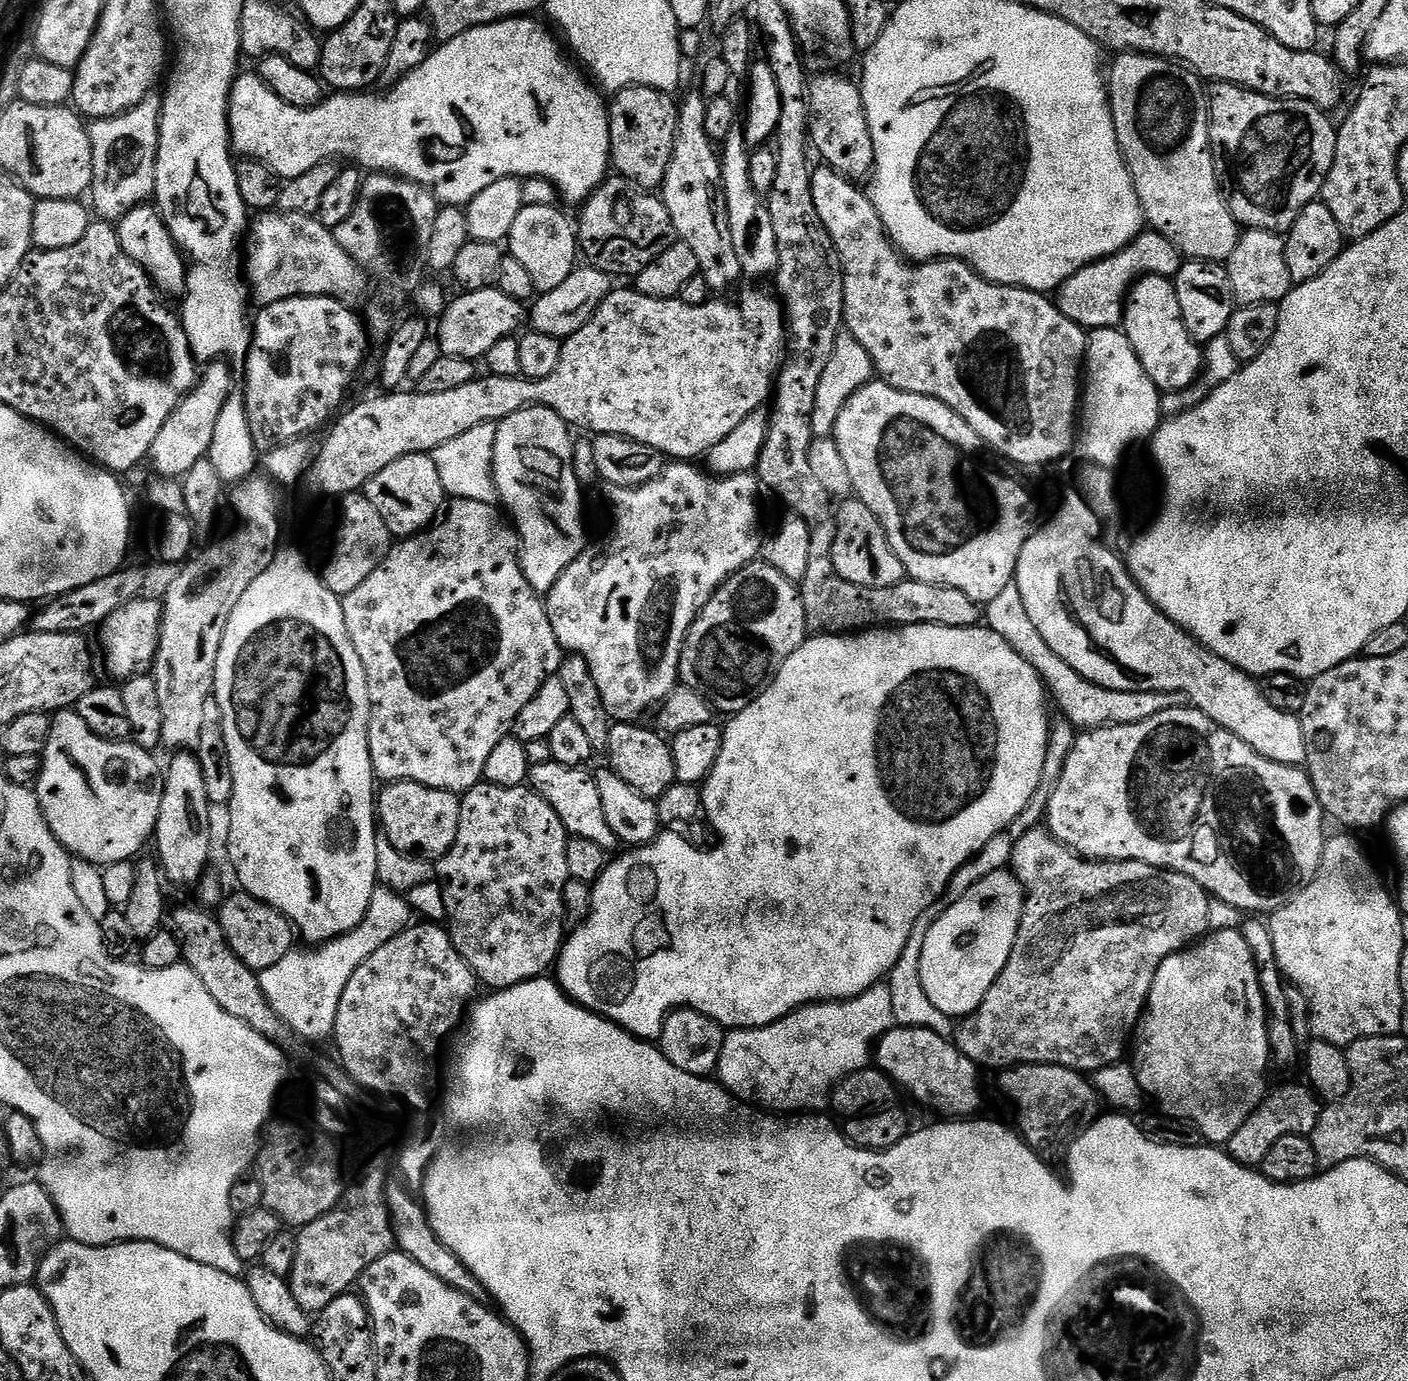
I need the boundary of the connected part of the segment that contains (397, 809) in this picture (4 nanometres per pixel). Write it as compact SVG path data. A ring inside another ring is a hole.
M394 780L379 789L376 814L382 835L400 852L435 862L445 856L458 838L461 797L454 792L434 790L409 780Z

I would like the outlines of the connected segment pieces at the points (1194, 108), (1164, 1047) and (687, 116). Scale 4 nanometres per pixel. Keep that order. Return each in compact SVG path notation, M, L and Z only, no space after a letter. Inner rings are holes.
M1120 54L1115 59L1112 73L1109 71L1106 76L1108 103L1112 106L1118 146L1128 163L1128 173L1132 176L1145 221L1193 261L1228 261L1242 232L1228 209L1222 180L1216 170L1216 158L1212 154L1212 113L1206 88L1204 92L1205 81L1183 64L1163 60L1160 56Z
M1224 928L1221 932L1209 931L1199 942L1175 952L1162 966L1158 966L1158 974L1154 974L1154 986L1148 995L1148 1002L1144 1006L1144 1014L1140 1018L1134 1033L1134 1052L1136 1048L1136 1060L1134 1067L1138 1082L1144 1087L1145 1093L1149 1097L1156 1099L1156 1104L1168 1116L1173 1116L1176 1120L1189 1120L1196 1124L1196 1128L1205 1136L1207 1143L1212 1146L1224 1146L1234 1134L1238 1134L1238 1126L1250 1118L1253 1105L1261 1099L1262 1091L1260 1087L1264 1084L1264 1075L1268 1072L1268 1064L1273 1063L1272 1040L1268 1036L1268 1006L1264 1003L1262 986L1258 978L1258 970L1254 962L1254 954L1246 942L1243 931L1232 928ZM1236 1099L1240 1099L1244 1104L1236 1104Z
M700 90L679 101L676 145L662 185L662 199L666 210L670 210L677 237L694 250L694 258L698 258L698 266L712 293L728 294L724 292L730 291L742 280L742 273L734 250L734 238L730 234L718 148L706 130L708 105L709 101Z

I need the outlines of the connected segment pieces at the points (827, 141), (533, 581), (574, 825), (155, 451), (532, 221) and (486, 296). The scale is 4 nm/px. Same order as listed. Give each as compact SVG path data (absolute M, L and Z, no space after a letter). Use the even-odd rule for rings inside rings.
M824 74L821 80L810 84L808 135L811 147L820 151L825 165L835 168L853 182L863 176L871 177L876 167L874 138L870 134L870 122L866 118L866 106L857 81L847 80L844 74Z
M533 406L523 408L496 425L492 477L503 511L512 515L518 533L518 559L524 577L534 591L546 594L554 582L586 547L584 541L584 500L580 497L580 480L576 477L576 452L572 449L570 426L554 410Z
M558 761L545 762L543 766L531 766L528 770L528 784L533 792L537 792L550 806L554 806L554 814L562 818L562 826L569 837L586 838L586 842L607 845L613 839L610 825L606 823L606 813L602 810L602 797L598 795L598 782L595 775L587 767L571 768L562 766Z
M212 362L208 368L199 373L196 387L184 397L184 400L166 418L166 426L158 430L158 438L154 438L154 446L150 453L158 476L167 479L182 478L194 466L199 465L208 454L214 442L214 426L218 423L218 414L222 414L222 406L234 394L232 388L232 372L224 362Z
M525 204L523 210L518 214L518 218L514 218L514 226L510 230L506 241L507 251L518 262L522 262L522 266L534 282L537 293L549 292L550 290L558 290L558 286L562 286L562 282L566 282L566 278L570 278L570 274L578 267L578 232L568 221L568 216L564 212L559 212L556 206L530 206Z
M495 286L477 292L461 291L459 295L457 300L453 299L449 303L438 320L438 341L443 355L479 361L479 356L480 359L487 357L496 342L502 342L507 336L516 336L525 327L525 305L514 298L506 298L506 294L502 294Z

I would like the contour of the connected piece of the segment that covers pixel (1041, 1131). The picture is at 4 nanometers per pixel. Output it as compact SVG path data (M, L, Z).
M1017 1064L1015 1068L1003 1069L999 1076L1000 1092L1012 1103L1019 1135L1033 1152L1049 1161L1067 1157L1072 1141L1101 1111L1102 1097L1083 1072L1057 1064Z

